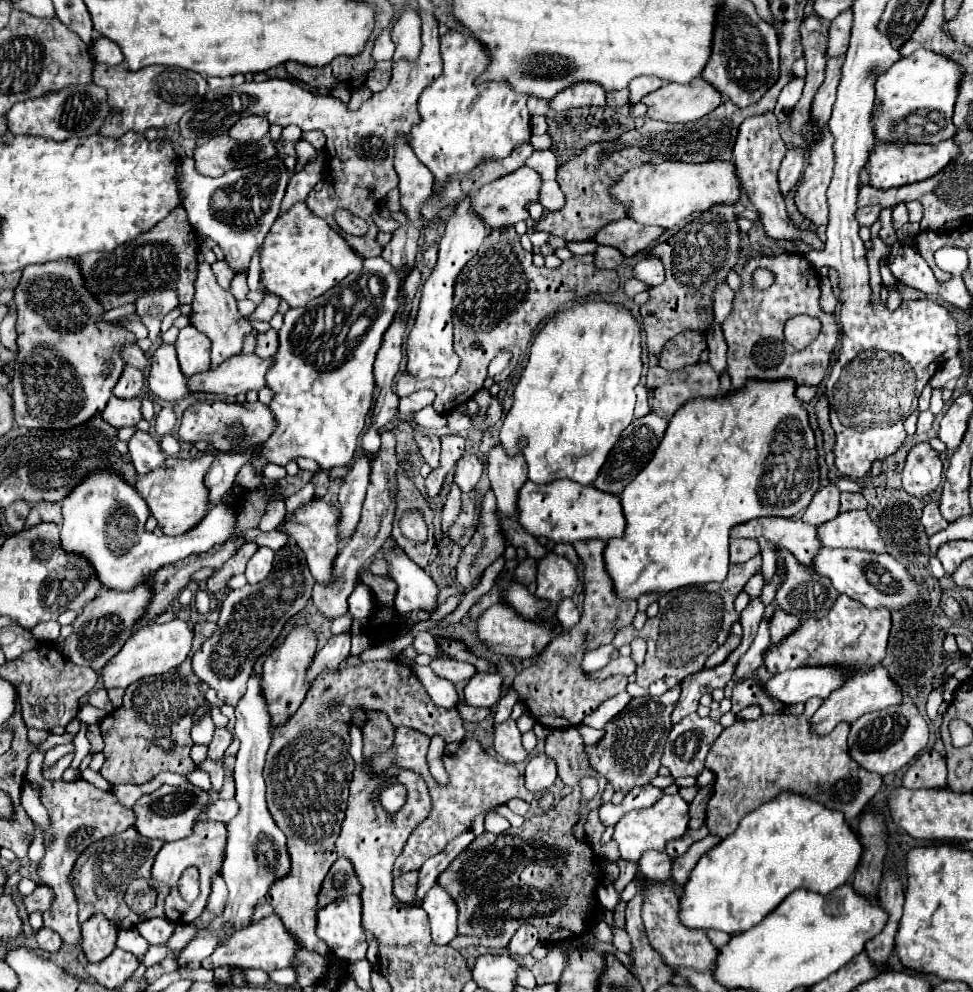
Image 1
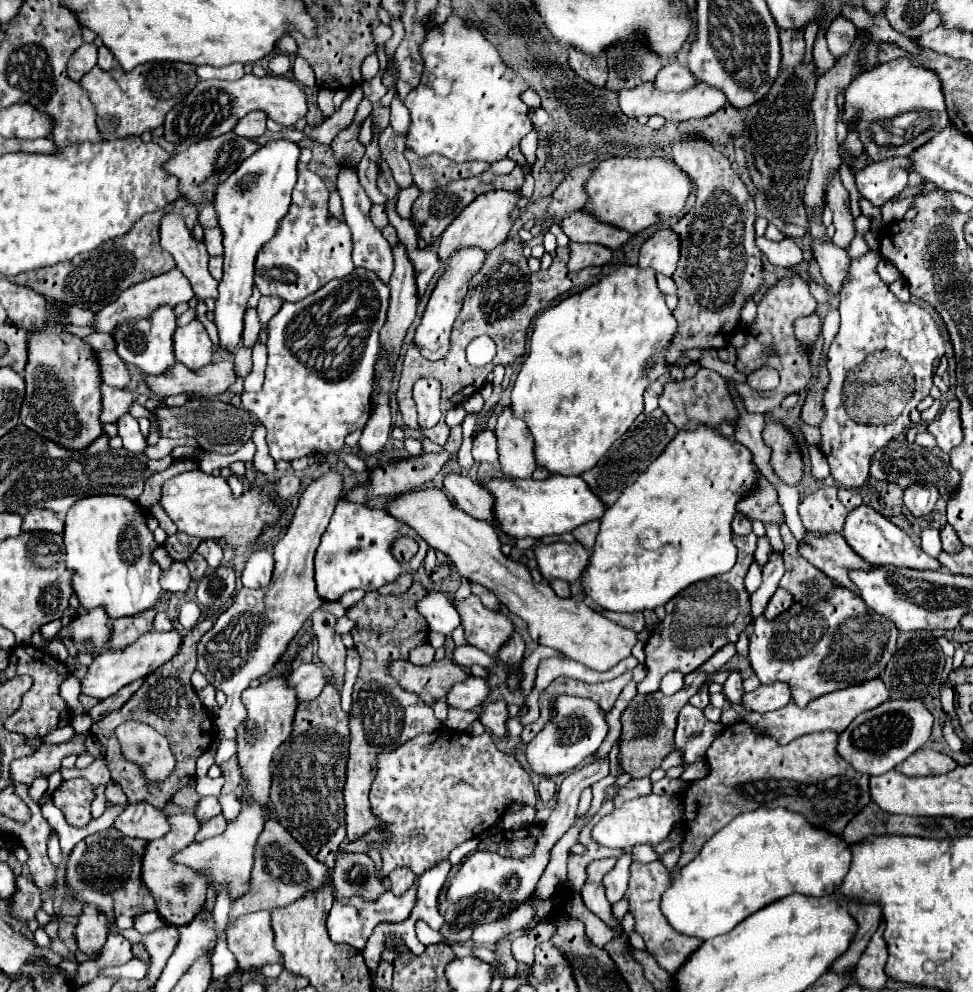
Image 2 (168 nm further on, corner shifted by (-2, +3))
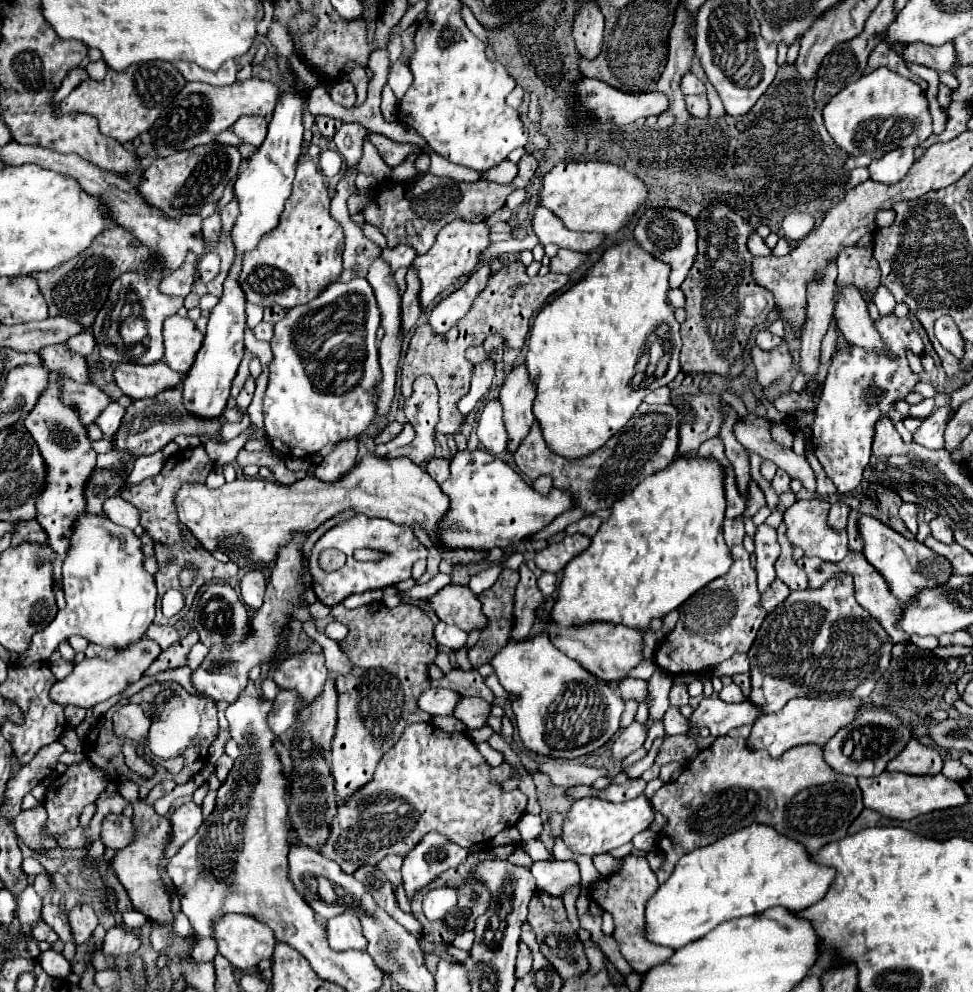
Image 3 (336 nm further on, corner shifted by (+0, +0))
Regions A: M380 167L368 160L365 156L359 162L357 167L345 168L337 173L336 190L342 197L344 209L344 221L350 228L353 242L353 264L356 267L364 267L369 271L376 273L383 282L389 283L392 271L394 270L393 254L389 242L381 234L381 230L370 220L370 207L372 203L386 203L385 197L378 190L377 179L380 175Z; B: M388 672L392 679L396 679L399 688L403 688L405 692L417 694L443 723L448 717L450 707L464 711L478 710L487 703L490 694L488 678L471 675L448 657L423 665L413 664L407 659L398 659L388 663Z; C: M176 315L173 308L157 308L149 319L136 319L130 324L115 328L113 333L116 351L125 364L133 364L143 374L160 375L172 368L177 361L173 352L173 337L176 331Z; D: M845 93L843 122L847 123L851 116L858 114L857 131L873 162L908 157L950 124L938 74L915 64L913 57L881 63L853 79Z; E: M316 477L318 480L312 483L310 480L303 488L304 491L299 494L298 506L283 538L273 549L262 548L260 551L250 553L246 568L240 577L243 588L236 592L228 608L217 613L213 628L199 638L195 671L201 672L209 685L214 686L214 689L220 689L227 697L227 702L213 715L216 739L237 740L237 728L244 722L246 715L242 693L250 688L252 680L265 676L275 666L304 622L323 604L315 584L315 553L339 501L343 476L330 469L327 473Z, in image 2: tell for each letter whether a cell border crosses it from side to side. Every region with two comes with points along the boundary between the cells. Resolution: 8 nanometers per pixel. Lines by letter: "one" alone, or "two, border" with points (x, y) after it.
A: two, border (356, 167), (357, 182), (372, 202)
B: two, border (470, 674), (461, 681), (457, 681), (447, 691), (446, 699), (450, 706)
C: one
D: one
E: two, border (271, 549), (274, 566), (269, 581), (264, 587), (260, 588), (243, 587)

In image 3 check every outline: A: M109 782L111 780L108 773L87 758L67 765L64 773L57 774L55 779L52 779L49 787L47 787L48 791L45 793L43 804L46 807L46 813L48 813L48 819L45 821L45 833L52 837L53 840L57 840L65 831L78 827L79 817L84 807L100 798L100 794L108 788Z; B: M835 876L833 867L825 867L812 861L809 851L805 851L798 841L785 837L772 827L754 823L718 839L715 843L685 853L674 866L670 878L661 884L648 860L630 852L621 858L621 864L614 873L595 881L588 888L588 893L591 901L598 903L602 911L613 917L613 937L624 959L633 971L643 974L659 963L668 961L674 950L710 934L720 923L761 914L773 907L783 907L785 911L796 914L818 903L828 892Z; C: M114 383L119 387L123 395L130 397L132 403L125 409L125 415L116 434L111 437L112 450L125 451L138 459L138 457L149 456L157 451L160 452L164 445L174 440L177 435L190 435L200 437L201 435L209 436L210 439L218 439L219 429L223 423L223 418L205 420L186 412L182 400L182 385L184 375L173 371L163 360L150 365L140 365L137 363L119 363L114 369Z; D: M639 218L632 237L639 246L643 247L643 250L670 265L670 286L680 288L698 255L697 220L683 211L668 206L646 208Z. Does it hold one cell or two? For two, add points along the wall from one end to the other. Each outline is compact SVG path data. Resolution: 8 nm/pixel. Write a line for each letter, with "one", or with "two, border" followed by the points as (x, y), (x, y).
A: one
B: two, border (659, 884), (645, 902), (644, 935), (652, 942), (670, 947), (673, 950)
C: two, border (179, 387), (170, 387), (162, 390), (153, 397), (133, 400)
D: one

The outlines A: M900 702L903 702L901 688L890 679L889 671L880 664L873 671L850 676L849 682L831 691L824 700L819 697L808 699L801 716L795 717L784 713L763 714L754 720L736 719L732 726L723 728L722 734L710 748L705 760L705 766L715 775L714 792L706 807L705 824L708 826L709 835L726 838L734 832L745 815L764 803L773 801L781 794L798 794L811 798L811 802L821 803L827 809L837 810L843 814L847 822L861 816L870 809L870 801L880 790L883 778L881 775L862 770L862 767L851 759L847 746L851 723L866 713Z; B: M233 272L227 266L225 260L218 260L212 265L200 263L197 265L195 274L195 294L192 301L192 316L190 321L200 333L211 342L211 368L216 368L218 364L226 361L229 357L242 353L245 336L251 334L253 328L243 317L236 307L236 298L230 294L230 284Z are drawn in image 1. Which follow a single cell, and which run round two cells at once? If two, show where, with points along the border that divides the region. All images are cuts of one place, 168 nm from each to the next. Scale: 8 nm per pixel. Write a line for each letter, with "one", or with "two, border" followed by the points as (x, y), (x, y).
A: two, border (823, 700), (808, 720), (812, 731), (822, 735), (830, 732), (840, 722), (850, 724)
B: two, border (211, 265), (210, 270), (215, 280), (228, 290)

